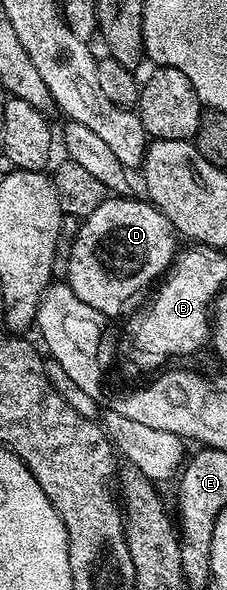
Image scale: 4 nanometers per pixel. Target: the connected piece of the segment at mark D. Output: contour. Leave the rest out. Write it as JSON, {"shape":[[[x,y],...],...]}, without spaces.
{"shape":[[[113,195],[105,198],[102,206],[94,210],[94,214],[83,217],[70,254],[66,282],[74,290],[74,294],[78,294],[82,302],[86,302],[86,306],[94,306],[94,310],[98,310],[105,318],[122,315],[127,310],[128,303],[139,292],[147,293],[172,267],[178,252],[178,233],[166,214],[159,212],[147,199],[132,199],[127,195]]]}

